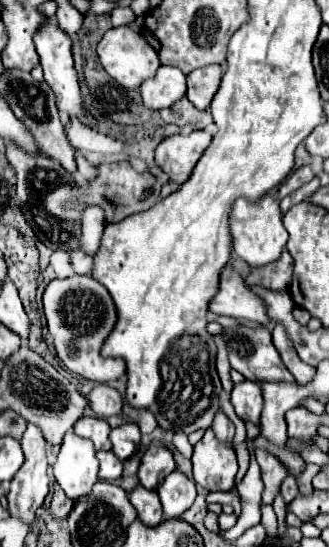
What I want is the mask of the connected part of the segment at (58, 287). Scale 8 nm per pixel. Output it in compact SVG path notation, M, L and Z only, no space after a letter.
M72 275L68 279L50 281L44 291L44 315L56 355L72 373L98 383L114 381L126 373L124 359L100 355L100 349L112 333L118 315L110 293L92 275Z

